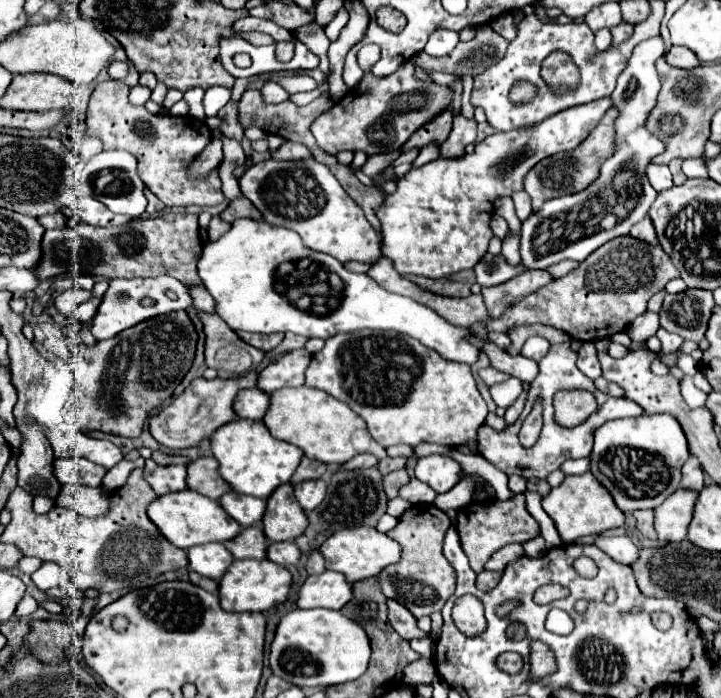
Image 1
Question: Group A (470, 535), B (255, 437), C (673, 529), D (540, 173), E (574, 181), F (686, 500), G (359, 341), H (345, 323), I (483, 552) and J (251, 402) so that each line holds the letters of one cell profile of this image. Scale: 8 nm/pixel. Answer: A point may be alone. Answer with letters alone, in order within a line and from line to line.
A I
B
C F
D E
G
H
J

